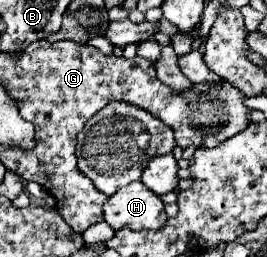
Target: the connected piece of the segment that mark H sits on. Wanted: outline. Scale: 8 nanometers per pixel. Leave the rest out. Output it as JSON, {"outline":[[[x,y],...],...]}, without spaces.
{"outline":[[[131,182],[117,190],[103,206],[105,222],[113,228],[157,230],[167,224],[163,202],[143,182]]]}

